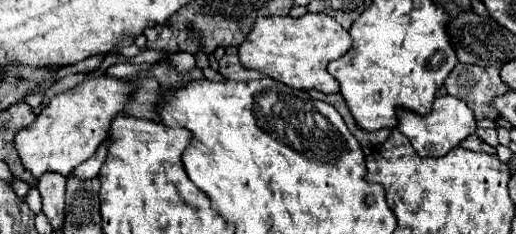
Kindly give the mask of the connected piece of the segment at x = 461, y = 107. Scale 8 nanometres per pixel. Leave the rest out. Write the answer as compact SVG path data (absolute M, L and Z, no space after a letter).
M451 95L437 97L431 105L431 113L427 113L427 115L419 115L419 113L405 111L405 109L399 109L397 113L399 113L397 129L411 141L413 149L421 157L443 157L445 153L449 153L453 147L457 147L467 135L475 133L475 129L477 129L473 111L465 105L465 101L451 97Z

